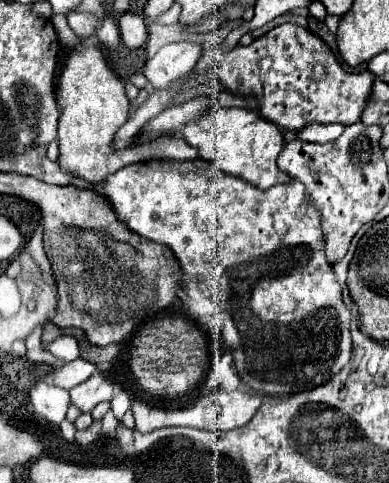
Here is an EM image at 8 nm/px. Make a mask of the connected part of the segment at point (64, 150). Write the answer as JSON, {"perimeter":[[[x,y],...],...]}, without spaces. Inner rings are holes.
{"perimeter":[[[53,16],[51,24],[59,34],[59,40],[69,48],[67,60],[61,68],[57,82],[57,106],[61,110],[59,116],[59,164],[67,168],[67,172],[75,172],[75,176],[83,178],[89,186],[97,184],[101,178],[105,180],[111,172],[119,168],[149,160],[149,158],[167,158],[167,160],[191,160],[197,158],[197,150],[189,146],[185,140],[177,136],[163,136],[159,140],[141,144],[135,142],[127,146],[123,152],[113,152],[111,140],[123,120],[129,116],[129,100],[125,96],[125,82],[119,78],[109,66],[107,54],[101,46],[85,46],[83,38],[79,38],[67,24],[65,16]]]}

